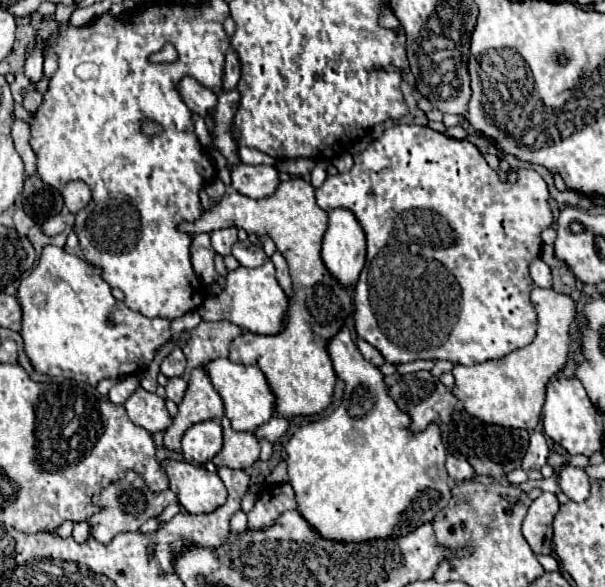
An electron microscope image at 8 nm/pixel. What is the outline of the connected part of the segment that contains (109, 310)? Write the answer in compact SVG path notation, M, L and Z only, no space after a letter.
M47 245L43 249L39 265L27 279L21 281L17 297L23 309L21 337L25 343L25 353L35 371L43 375L75 379L95 387L101 379L119 379L145 371L153 361L155 349L167 343L171 337L169 319L149 319L129 309L123 301L117 301L111 295L111 287L101 279L101 271L97 267L77 255L69 255L65 249L59 249L55 245Z

